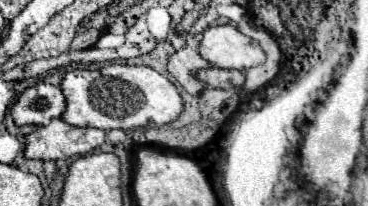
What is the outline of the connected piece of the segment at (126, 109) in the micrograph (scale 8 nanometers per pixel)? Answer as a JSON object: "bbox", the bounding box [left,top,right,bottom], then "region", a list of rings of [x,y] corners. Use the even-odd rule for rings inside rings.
{"bbox":[60,64,184,130],"region":[[[108,64],[100,70],[70,70],[60,86],[66,92],[68,106],[62,114],[72,126],[92,126],[100,130],[136,130],[142,126],[160,126],[174,122],[184,104],[176,86],[148,66],[128,66],[128,64]],[[140,92],[142,98],[132,104],[132,94]]]}

